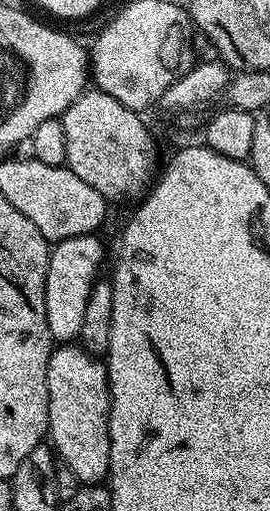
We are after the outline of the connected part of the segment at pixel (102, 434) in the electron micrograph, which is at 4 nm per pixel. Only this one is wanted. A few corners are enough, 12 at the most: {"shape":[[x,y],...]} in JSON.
{"shape":[[73,342],[48,361],[49,442],[79,484],[110,473],[110,382]]}

